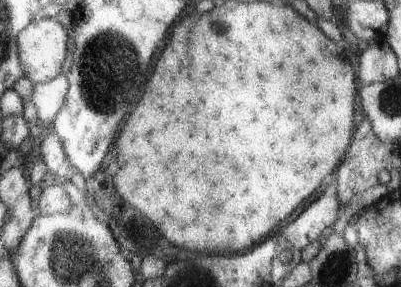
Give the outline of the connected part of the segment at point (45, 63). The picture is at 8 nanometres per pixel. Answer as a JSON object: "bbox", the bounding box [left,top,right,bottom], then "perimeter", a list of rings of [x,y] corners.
{"bbox":[18,17,68,84],"perimeter":[[[56,17],[34,19],[18,37],[21,65],[25,69],[25,77],[34,84],[53,81],[62,74],[65,60],[68,57],[68,31],[60,25]]]}

